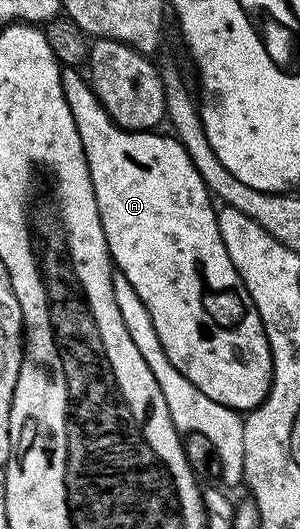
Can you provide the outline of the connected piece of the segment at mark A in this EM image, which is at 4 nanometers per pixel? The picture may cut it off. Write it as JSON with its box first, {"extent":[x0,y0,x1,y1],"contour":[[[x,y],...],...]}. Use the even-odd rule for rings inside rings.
{"extent":[62,69,274,413],"contour":[[[75,69],[62,72],[63,92],[85,149],[93,193],[97,197],[97,213],[105,229],[112,264],[137,289],[137,297],[141,297],[145,309],[149,309],[149,317],[153,317],[153,329],[157,329],[165,357],[169,357],[188,383],[197,385],[205,397],[240,413],[260,407],[269,393],[274,372],[269,341],[257,305],[253,305],[253,297],[249,297],[233,261],[229,261],[225,241],[221,241],[217,207],[205,181],[201,181],[201,173],[197,173],[178,139],[155,135],[154,130],[126,131],[117,126],[91,90],[90,82],[78,73]]]}

